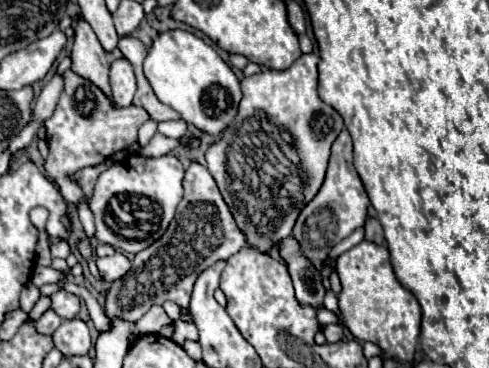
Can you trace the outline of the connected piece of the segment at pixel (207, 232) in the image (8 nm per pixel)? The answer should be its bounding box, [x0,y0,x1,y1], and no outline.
[104,164,246,324]

